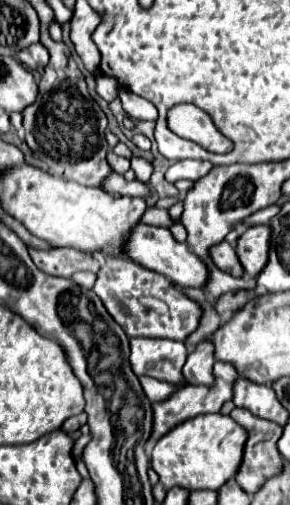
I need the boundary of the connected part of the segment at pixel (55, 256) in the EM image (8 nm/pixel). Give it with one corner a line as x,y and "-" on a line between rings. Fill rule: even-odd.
27,245
33,263
47,275
71,277
77,271
99,271
99,261
93,255
77,255
75,249
35,249

